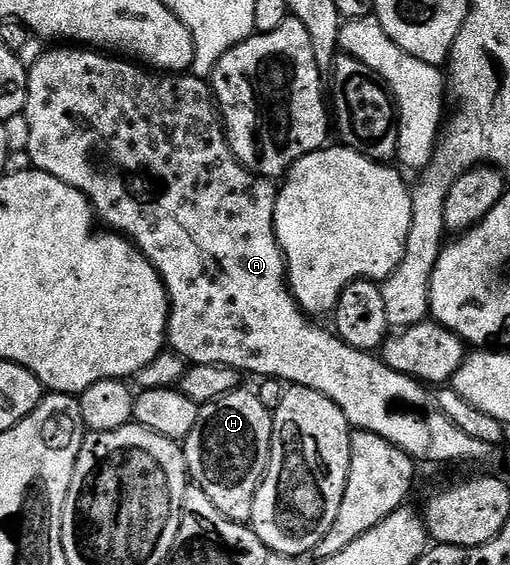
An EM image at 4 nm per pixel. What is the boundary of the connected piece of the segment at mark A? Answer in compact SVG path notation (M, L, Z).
M60 45L57 51L48 51L36 64L31 64L28 67L28 100L24 106L22 114L26 121L29 122L30 139L27 151L32 158L32 166L37 171L45 171L54 177L58 177L58 181L66 181L66 185L70 185L74 189L78 189L88 198L88 202L94 212L95 218L100 219L105 223L105 228L111 229L115 234L123 235L129 243L133 243L147 257L154 265L154 269L159 273L160 279L164 282L165 289L168 290L168 337L166 340L167 346L176 354L181 355L185 364L191 365L197 363L198 365L222 365L223 367L233 367L238 373L245 373L249 371L252 375L264 375L260 377L267 377L272 381L283 381L285 384L293 387L305 387L306 389L314 389L318 393L322 393L322 397L330 397L330 401L334 401L334 405L338 405L338 409L342 409L342 413L346 417L349 427L357 431L369 431L370 433L378 433L378 437L386 437L386 441L390 441L390 445L398 445L398 449L402 449L408 455L411 455L413 460L424 463L458 463L463 460L466 463L484 463L491 457L494 451L493 444L486 441L478 441L475 437L470 437L466 433L462 433L462 429L458 429L458 425L454 425L454 421L450 421L450 417L446 417L441 411L436 410L434 406L433 396L430 394L429 388L421 383L418 379L412 379L409 375L398 373L394 369L390 369L384 364L383 358L377 357L375 354L367 351L359 351L344 342L336 336L331 330L323 331L320 327L315 327L313 320L309 318L305 312L300 310L300 305L296 298L292 296L292 292L288 289L288 268L284 266L284 254L280 248L280 242L276 236L276 222L274 221L274 209L276 208L276 193L277 188L274 186L273 180L264 179L261 175L255 175L252 171L247 171L238 160L232 151L232 146L228 144L228 137L224 129L221 116L218 114L217 104L214 102L211 86L205 80L197 79L191 73L153 73L151 70L145 69L143 66L137 65L132 61L125 61L120 57L113 57L108 53L101 53L96 49L81 49L76 45Z

